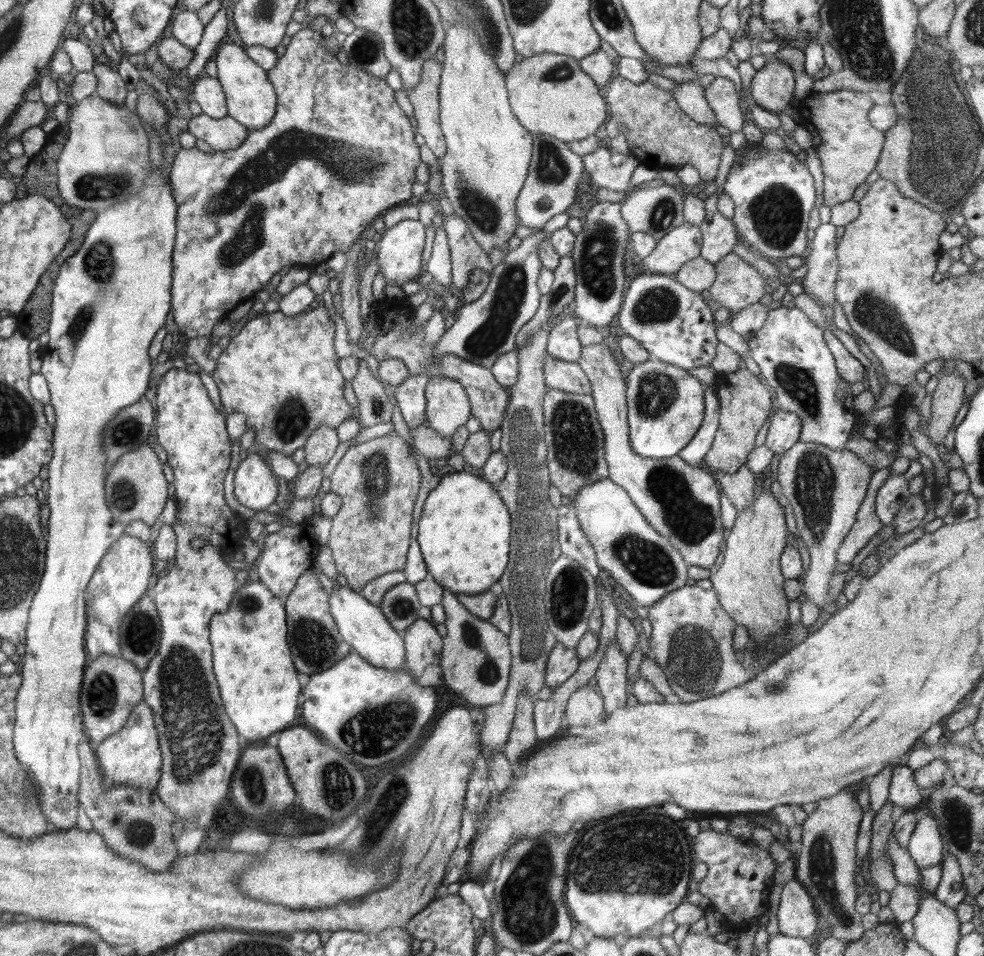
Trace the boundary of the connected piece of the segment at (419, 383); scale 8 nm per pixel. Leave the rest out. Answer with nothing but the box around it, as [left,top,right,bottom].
[395,374,427,430]

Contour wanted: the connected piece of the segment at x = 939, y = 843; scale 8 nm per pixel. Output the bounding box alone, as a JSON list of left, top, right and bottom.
[906,814,946,869]

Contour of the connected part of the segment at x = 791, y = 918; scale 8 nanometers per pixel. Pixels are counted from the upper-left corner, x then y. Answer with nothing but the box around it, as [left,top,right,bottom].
[777,878,818,940]

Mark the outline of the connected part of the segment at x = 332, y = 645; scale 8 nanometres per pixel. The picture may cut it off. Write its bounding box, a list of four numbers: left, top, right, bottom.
[283,569,351,674]

